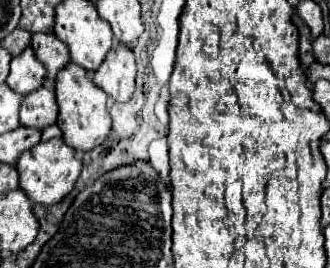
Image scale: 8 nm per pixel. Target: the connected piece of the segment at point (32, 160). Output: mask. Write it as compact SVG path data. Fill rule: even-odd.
M52 138L48 142L40 142L38 146L26 150L20 156L16 170L18 170L18 178L20 178L20 188L26 192L26 196L34 204L54 206L72 192L72 188L80 176L82 162L76 158L76 152L64 144L62 138Z

